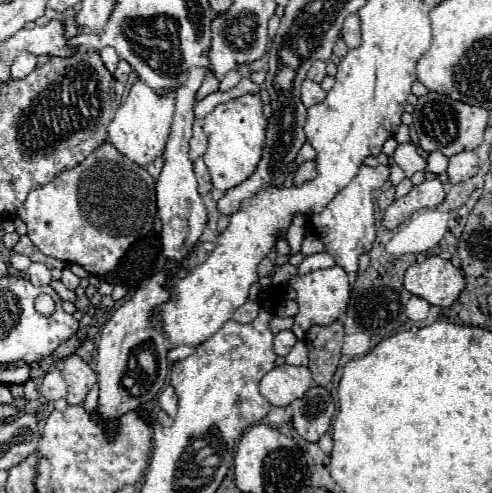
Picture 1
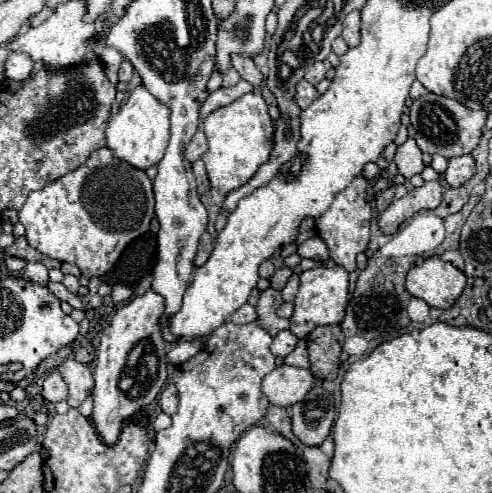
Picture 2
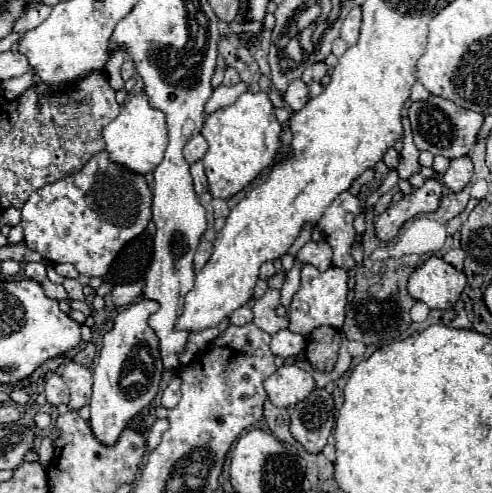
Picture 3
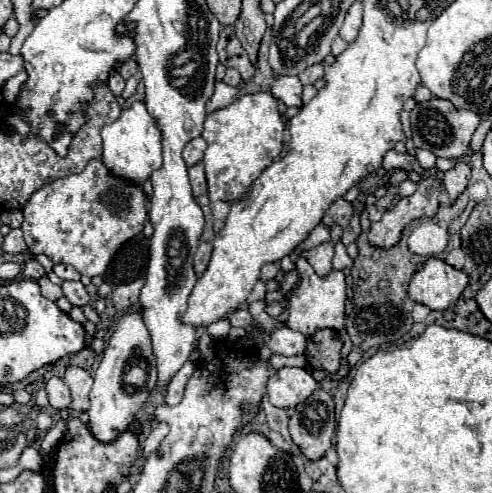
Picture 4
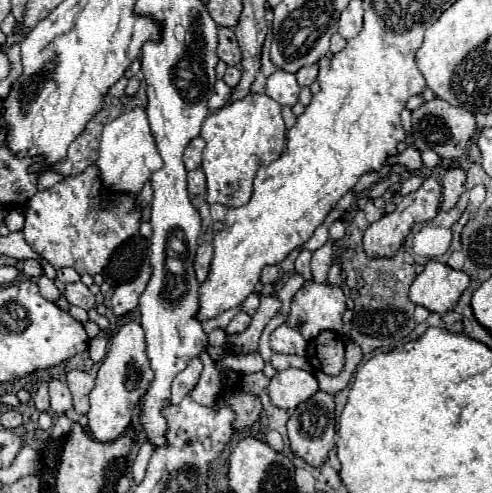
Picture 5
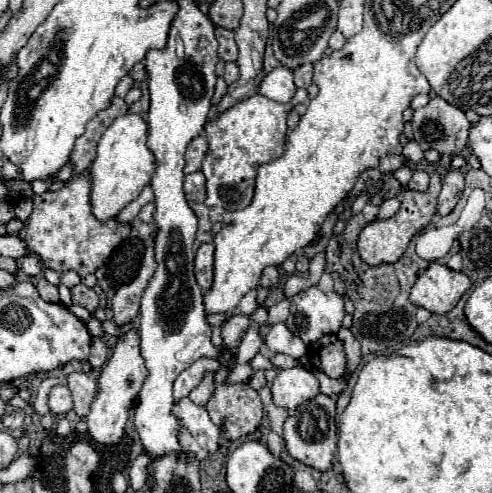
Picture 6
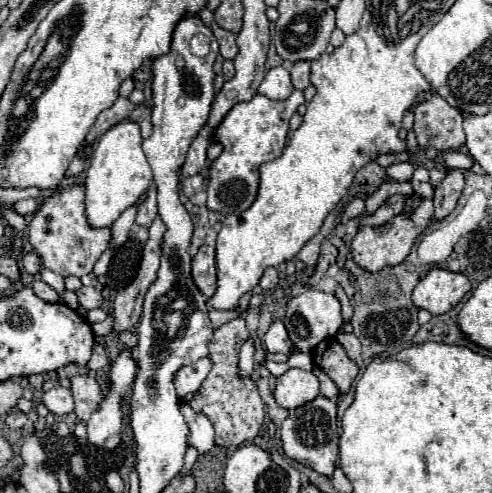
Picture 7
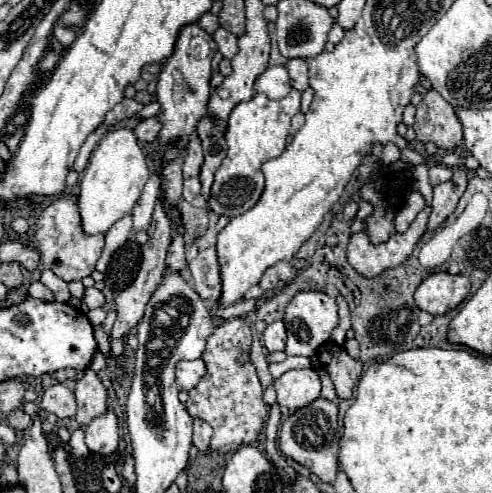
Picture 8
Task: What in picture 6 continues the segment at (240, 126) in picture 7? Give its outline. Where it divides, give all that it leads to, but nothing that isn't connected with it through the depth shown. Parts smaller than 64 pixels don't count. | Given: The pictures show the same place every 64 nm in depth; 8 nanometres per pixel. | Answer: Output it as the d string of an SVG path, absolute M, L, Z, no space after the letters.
M298 90L290 104L274 102L262 94L254 94L248 100L236 102L232 108L210 118L204 126L208 140L208 154L202 162L206 176L206 206L222 206L226 210L240 210L252 202L256 168L272 162L284 152L286 142L286 116L294 104L310 104L306 90Z

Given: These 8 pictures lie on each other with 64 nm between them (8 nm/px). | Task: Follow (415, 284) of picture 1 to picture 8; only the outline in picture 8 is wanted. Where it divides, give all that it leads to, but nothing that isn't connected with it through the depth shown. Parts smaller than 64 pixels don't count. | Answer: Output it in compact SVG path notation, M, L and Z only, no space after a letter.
M434 272L422 280L422 284L414 292L414 302L420 310L436 314L446 314L448 310L456 308L466 294L470 292L470 280L462 274L448 274L448 272Z

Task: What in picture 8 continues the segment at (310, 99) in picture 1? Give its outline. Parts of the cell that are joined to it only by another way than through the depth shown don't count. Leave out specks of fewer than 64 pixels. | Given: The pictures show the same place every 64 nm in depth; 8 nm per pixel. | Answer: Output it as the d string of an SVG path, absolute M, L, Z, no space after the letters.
M272 66L268 68L258 80L256 80L256 92L266 94L272 100L280 100L284 96L288 96L288 92L292 90L290 86L290 78L288 78L288 70L284 66Z

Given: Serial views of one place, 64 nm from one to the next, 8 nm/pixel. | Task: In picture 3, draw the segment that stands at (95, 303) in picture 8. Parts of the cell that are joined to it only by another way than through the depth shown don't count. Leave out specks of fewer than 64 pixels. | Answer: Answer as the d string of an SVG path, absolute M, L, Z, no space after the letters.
M64 278L62 286L66 288L66 292L68 292L70 300L84 300L84 292L82 292L82 284L80 284L78 280L74 280L74 278Z

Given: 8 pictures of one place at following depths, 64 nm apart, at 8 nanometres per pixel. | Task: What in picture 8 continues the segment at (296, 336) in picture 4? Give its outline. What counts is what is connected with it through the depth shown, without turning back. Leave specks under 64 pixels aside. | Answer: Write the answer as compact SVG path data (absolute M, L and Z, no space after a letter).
M282 320L272 322L272 324L264 330L264 344L266 344L268 352L284 350L284 346L286 346L286 330L284 330L284 322L282 322Z

